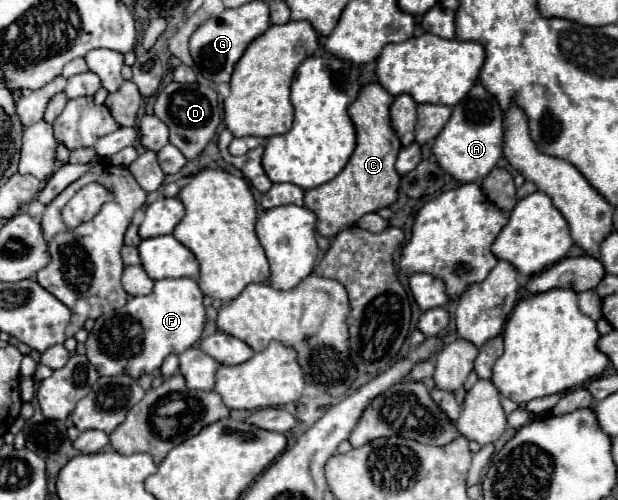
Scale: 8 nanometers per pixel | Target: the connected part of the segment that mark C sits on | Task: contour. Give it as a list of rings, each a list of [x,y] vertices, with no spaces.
[[[369,83],[361,89],[359,97],[349,107],[349,115],[357,131],[357,147],[349,163],[333,181],[305,191],[305,207],[317,215],[317,231],[327,239],[335,237],[343,229],[355,227],[363,215],[391,207],[397,201],[401,175],[395,171],[395,159],[401,149],[401,141],[391,127],[391,103],[393,95],[379,83]]]

